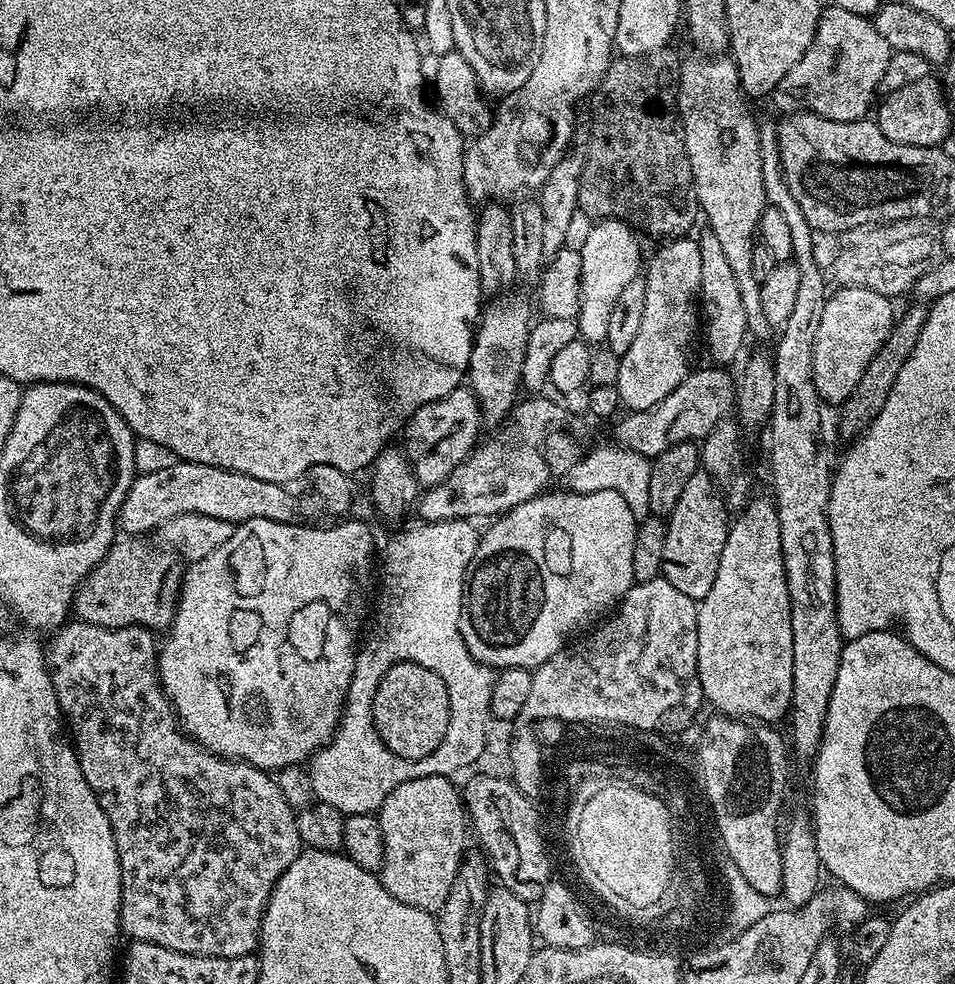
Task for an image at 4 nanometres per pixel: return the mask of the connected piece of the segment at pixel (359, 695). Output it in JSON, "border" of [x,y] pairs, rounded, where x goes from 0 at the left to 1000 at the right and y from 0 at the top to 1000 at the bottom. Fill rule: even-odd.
{"border":[[[464,528],[458,533],[441,532],[440,537],[431,537],[428,541],[423,541],[420,545],[415,545],[402,557],[402,590],[398,593],[398,619],[394,622],[394,635],[390,638],[390,643],[385,646],[385,651],[380,651],[379,658],[373,665],[373,677],[369,692],[364,698],[364,709],[360,713],[360,727],[356,729],[356,739],[352,741],[352,747],[348,749],[348,755],[336,760],[330,768],[327,769],[325,775],[321,777],[325,791],[329,795],[329,805],[331,813],[337,817],[345,817],[350,819],[350,823],[359,825],[361,829],[370,829],[371,827],[383,827],[388,825],[391,827],[397,826],[400,815],[404,815],[404,811],[408,807],[408,803],[413,803],[421,795],[429,795],[434,791],[442,791],[443,789],[465,789],[465,774],[469,774],[469,770],[465,770],[465,758],[459,762],[453,762],[447,765],[447,769],[441,771],[426,771],[421,770],[418,766],[413,766],[407,758],[404,758],[400,750],[397,748],[395,735],[392,734],[392,717],[402,720],[399,715],[392,715],[392,705],[396,705],[400,697],[400,689],[404,689],[404,685],[408,682],[408,677],[417,677],[417,673],[429,673],[435,676],[447,676],[448,679],[454,681],[460,689],[463,689],[464,696],[467,697],[468,704],[471,705],[470,716],[472,723],[470,724],[471,734],[471,755],[467,758],[475,758],[477,762],[486,762],[482,764],[484,770],[499,770],[504,766],[507,755],[509,754],[510,736],[513,731],[515,718],[513,717],[513,709],[515,708],[515,695],[517,692],[516,680],[506,676],[502,671],[497,671],[492,665],[492,661],[488,657],[488,652],[484,648],[484,640],[482,639],[482,625],[484,624],[484,612],[486,611],[486,591],[490,583],[490,576],[498,562],[498,556],[503,554],[504,542],[498,541],[499,534],[492,528]]]}

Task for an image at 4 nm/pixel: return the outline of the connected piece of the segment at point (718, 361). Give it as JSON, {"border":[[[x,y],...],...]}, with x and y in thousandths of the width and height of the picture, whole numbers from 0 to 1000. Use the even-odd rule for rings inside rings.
{"border":[[[738,235],[731,247],[735,258],[735,287],[733,288],[733,304],[735,310],[735,346],[741,349],[741,362],[747,371],[766,372],[771,365],[776,365],[775,357],[779,354],[782,335],[780,312],[777,311],[776,296],[772,284],[756,258],[755,247],[746,235]]]}

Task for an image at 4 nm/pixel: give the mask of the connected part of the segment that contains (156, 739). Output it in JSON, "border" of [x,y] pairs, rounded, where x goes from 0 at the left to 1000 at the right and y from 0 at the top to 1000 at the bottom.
{"border":[[[71,632],[66,638],[60,638],[53,643],[52,649],[48,654],[48,670],[50,672],[50,682],[54,685],[57,693],[57,705],[61,709],[61,717],[64,725],[69,729],[70,739],[73,741],[73,751],[80,761],[80,769],[86,778],[86,787],[90,787],[90,795],[94,795],[94,803],[98,803],[98,807],[103,811],[103,815],[107,819],[107,823],[111,827],[111,831],[115,831],[115,843],[119,843],[119,856],[124,864],[124,876],[126,877],[126,887],[128,888],[128,913],[126,914],[126,945],[127,948],[135,956],[157,957],[165,961],[174,961],[174,965],[186,965],[191,970],[203,970],[204,972],[223,972],[224,974],[249,974],[258,972],[269,966],[272,957],[272,942],[274,941],[274,933],[276,926],[281,920],[283,909],[287,904],[287,900],[291,896],[291,892],[295,892],[295,888],[299,888],[299,884],[304,880],[304,876],[308,876],[308,872],[312,872],[316,865],[314,857],[314,849],[312,848],[312,839],[310,838],[310,825],[304,819],[304,815],[299,815],[299,810],[295,808],[295,803],[291,803],[291,795],[288,788],[282,787],[277,782],[268,780],[265,776],[258,776],[254,772],[240,772],[234,768],[226,768],[222,764],[218,764],[212,757],[205,755],[196,744],[191,742],[191,737],[180,720],[180,714],[176,711],[176,706],[172,703],[172,698],[168,696],[168,685],[165,682],[165,650],[161,647],[160,639],[151,638],[147,634],[140,636],[132,636],[131,638],[108,638],[107,636],[98,636],[97,634],[89,634],[87,632]]]}

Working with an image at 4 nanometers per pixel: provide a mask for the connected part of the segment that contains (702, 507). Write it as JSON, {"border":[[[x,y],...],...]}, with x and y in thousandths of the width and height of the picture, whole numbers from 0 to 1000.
{"border":[[[729,480],[723,490],[718,490],[718,498],[714,498],[714,506],[710,506],[710,514],[706,514],[697,532],[699,542],[693,585],[720,608],[728,612],[737,610],[739,604],[743,604],[743,596],[748,596],[748,583],[752,583],[756,555],[760,555],[764,536],[764,517],[758,510],[758,501],[740,480]]]}

